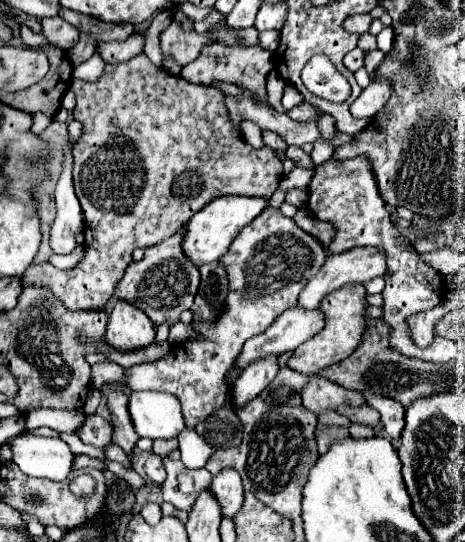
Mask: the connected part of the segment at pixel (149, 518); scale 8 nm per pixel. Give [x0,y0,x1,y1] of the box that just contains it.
[140,504,162,524]

